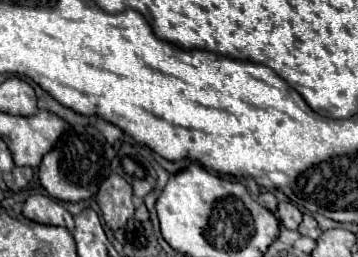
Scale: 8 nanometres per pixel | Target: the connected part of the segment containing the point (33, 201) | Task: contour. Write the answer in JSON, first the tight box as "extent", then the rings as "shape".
{"extent":[22,194,74,232],"shape":[[[36,194],[30,196],[24,202],[22,214],[38,224],[46,224],[46,226],[62,226],[70,232],[74,232],[74,218],[72,214],[54,198],[44,196],[44,194]]]}

